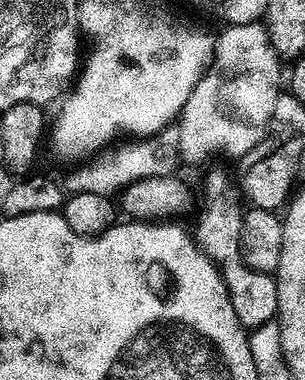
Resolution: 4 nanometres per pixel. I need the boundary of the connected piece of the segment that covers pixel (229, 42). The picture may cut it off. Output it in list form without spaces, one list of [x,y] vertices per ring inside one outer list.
[[[260,23],[228,25],[225,30],[221,37],[215,38],[212,64],[202,79],[198,79],[178,118],[179,160],[184,165],[208,161],[219,153],[233,159],[244,157],[268,133],[274,103],[282,92],[282,61],[276,56],[265,26]]]

